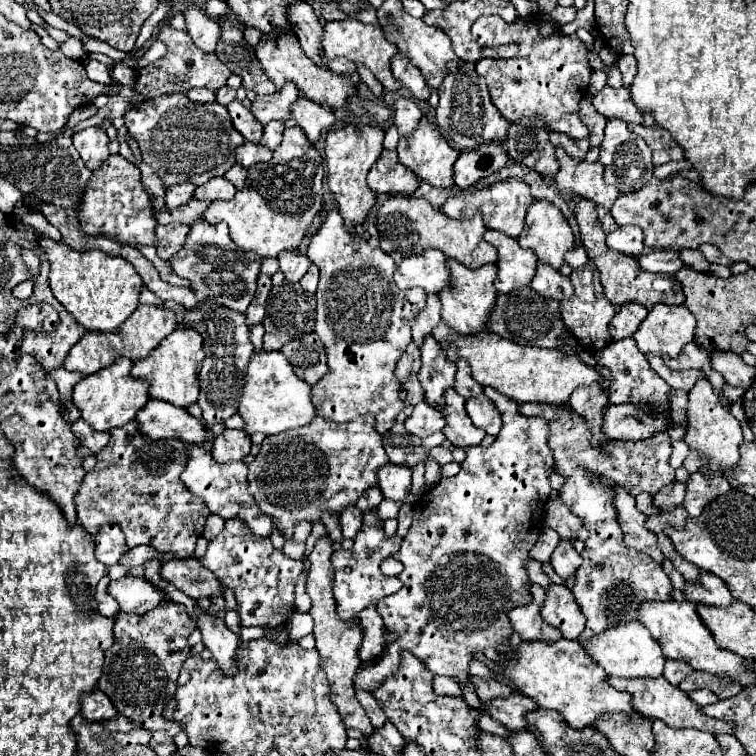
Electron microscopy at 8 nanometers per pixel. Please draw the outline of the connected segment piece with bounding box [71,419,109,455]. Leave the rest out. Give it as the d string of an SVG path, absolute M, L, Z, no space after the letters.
M83 419L73 423L71 429L73 429L73 435L79 439L79 443L85 445L93 455L97 455L109 443L109 433L99 433L91 429Z

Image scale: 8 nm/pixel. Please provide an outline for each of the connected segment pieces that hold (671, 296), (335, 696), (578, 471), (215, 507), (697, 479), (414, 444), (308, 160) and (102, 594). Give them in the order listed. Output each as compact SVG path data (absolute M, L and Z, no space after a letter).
M581 199L575 207L575 217L577 217L577 223L581 227L581 243L583 247L587 249L587 255L589 259L595 263L595 267L599 269L601 273L601 283L603 283L603 289L605 289L605 297L615 305L615 307L621 307L625 303L639 303L643 305L645 309L651 309L653 305L657 303L665 303L665 305L683 305L685 301L685 295L683 291L679 289L679 285L675 285L673 289L665 291L665 293L657 293L651 283L655 279L653 273L647 273L647 271L641 271L635 257L629 257L629 255L623 255L623 253L617 253L617 251L611 251L607 245L605 245L605 233L601 229L601 221L597 217L597 211L595 211L595 205L587 199Z
M323 537L315 543L315 549L309 555L311 561L311 573L307 577L307 595L313 601L313 607L309 611L309 615L315 621L315 639L317 639L317 651L321 655L321 667L327 673L329 679L329 689L331 689L331 701L337 707L337 711L343 717L343 723L347 727L353 727L357 731L363 733L363 737L371 737L375 727L371 725L371 719L367 717L365 709L361 707L361 703L355 697L355 689L353 689L353 675L357 671L357 667L361 665L359 657L357 657L357 649L361 647L361 625L359 623L345 623L337 617L335 613L335 599L333 599L333 567L331 567L331 553L333 553L333 541L329 537Z
M525 403L521 405L523 415L539 415L547 419L551 427L549 447L555 459L555 473L559 473L565 483L561 487L561 501L583 519L591 537L587 547L581 553L583 565L577 569L573 595L581 613L587 619L585 631L577 639L579 643L597 637L609 629L609 625L619 625L621 621L637 621L637 605L641 601L669 601L673 585L663 573L659 563L653 563L647 555L641 555L633 549L627 549L623 543L623 533L617 525L617 509L613 505L613 485L621 485L629 495L649 493L655 495L663 487L673 483L675 469L669 465L671 441L667 433L655 433L653 437L639 443L609 441L605 449L597 449L589 441L589 425L577 419L577 415L551 407Z
M193 445L189 451L189 463L187 463L185 471L181 473L181 481L185 483L185 487L193 495L197 495L205 501L205 505L211 509L211 513L215 513L223 519L241 519L257 535L271 535L273 517L269 517L267 513L261 513L259 507L255 505L253 497L249 495L249 491L247 491L247 465L243 461L219 465L213 461L211 453Z
M693 473L689 483L687 483L687 495L685 495L685 509L689 513L689 519L701 515L705 505L713 501L717 495L727 493L731 485L723 475L703 475L703 473Z
M395 423L383 435L383 447L393 465L405 465L409 469L413 469L419 463L425 463L429 457L427 449L423 447L423 441L413 433L409 435L403 423Z
M287 127L283 131L283 143L273 151L271 161L257 163L249 167L245 189L237 191L231 201L213 201L205 211L203 219L213 223L227 223L231 239L243 251L253 251L261 257L275 257L283 251L297 251L299 243L303 241L309 225L313 223L315 215L321 211L323 205L323 177L325 177L325 161L319 151L309 145L305 133L299 127Z
M105 575L99 583L97 583L97 593L95 599L99 601L99 613L105 617L115 617L117 615L117 601L107 593L109 587L109 575Z

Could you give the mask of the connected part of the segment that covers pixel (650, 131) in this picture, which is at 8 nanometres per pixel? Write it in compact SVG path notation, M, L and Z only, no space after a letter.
M629 125L629 129L639 135L641 139L645 139L645 143L653 149L653 165L663 165L663 163L669 163L669 161L679 161L683 159L683 149L679 149L675 145L675 141L671 139L671 135L657 127L657 125L651 125L651 127L645 127L645 125Z

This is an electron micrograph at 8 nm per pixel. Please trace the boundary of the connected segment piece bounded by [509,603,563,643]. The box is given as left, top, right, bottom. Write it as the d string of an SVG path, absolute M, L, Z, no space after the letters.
M537 603L511 609L509 619L511 619L513 631L519 633L519 637L523 641L553 643L553 641L559 641L563 637L561 631L557 631L555 627L551 627L543 621L543 617L539 615L539 605Z

